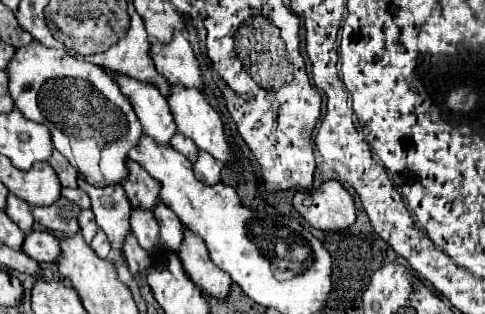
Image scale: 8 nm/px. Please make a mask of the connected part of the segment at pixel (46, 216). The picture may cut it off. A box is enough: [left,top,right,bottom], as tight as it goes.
[33,197,81,235]

